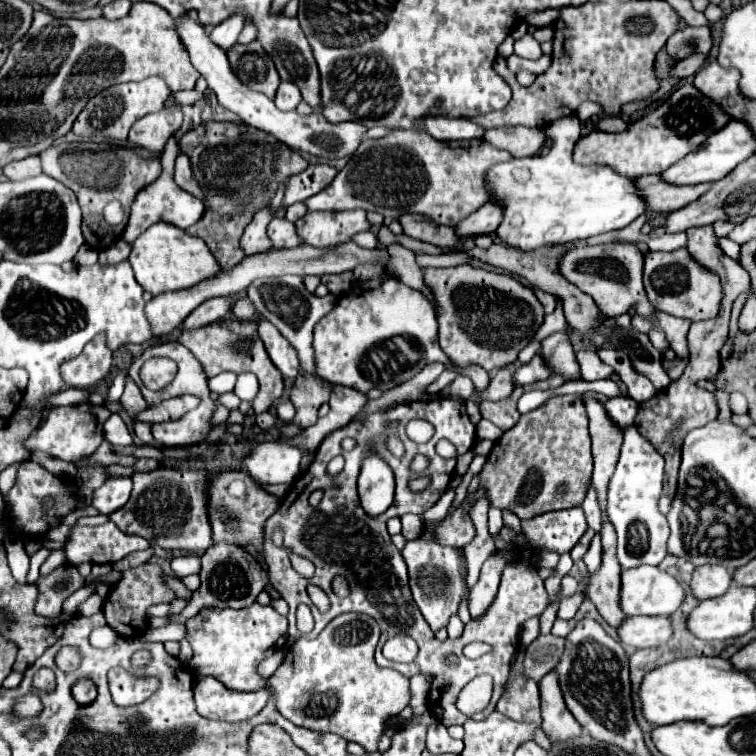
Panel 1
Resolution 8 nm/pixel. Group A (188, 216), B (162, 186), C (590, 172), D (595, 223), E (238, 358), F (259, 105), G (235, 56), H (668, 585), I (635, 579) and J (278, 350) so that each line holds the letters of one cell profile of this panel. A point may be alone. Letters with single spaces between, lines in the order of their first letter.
A B
C D
E
F
G
H I
J

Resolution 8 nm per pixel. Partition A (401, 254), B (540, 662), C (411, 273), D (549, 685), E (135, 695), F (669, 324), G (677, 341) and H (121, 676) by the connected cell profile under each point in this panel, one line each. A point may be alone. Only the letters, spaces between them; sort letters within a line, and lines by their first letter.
A C
B
D
E H
F G

